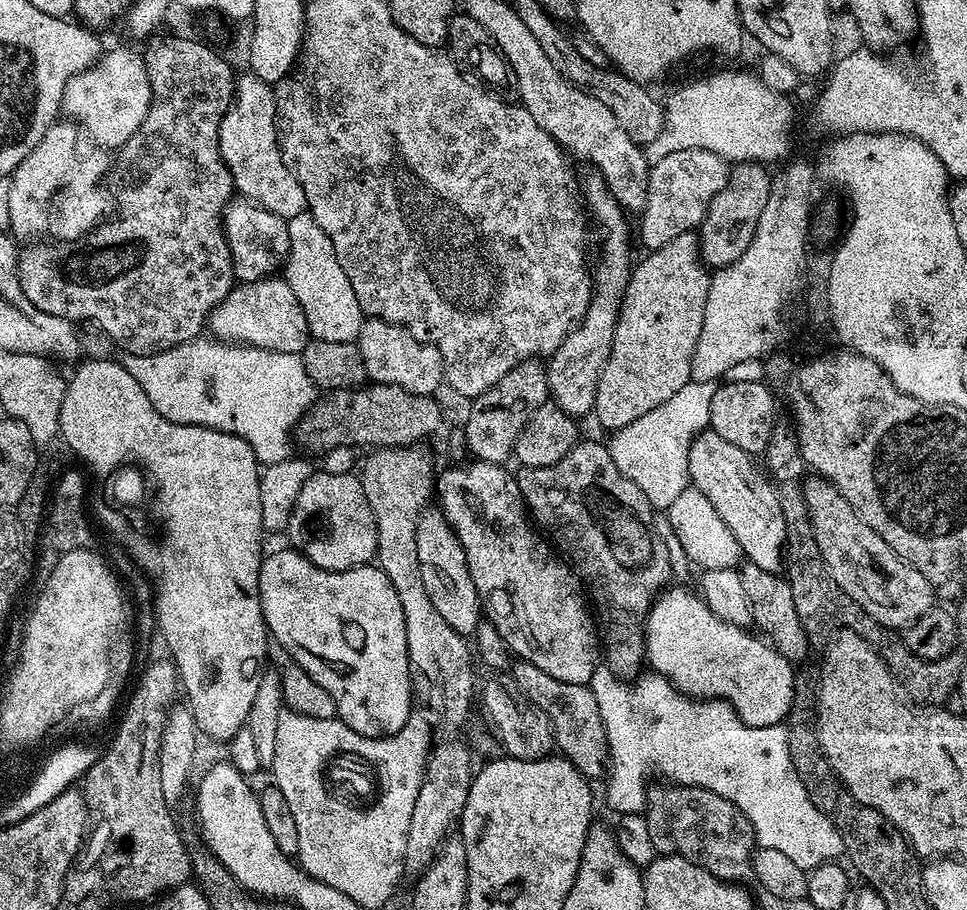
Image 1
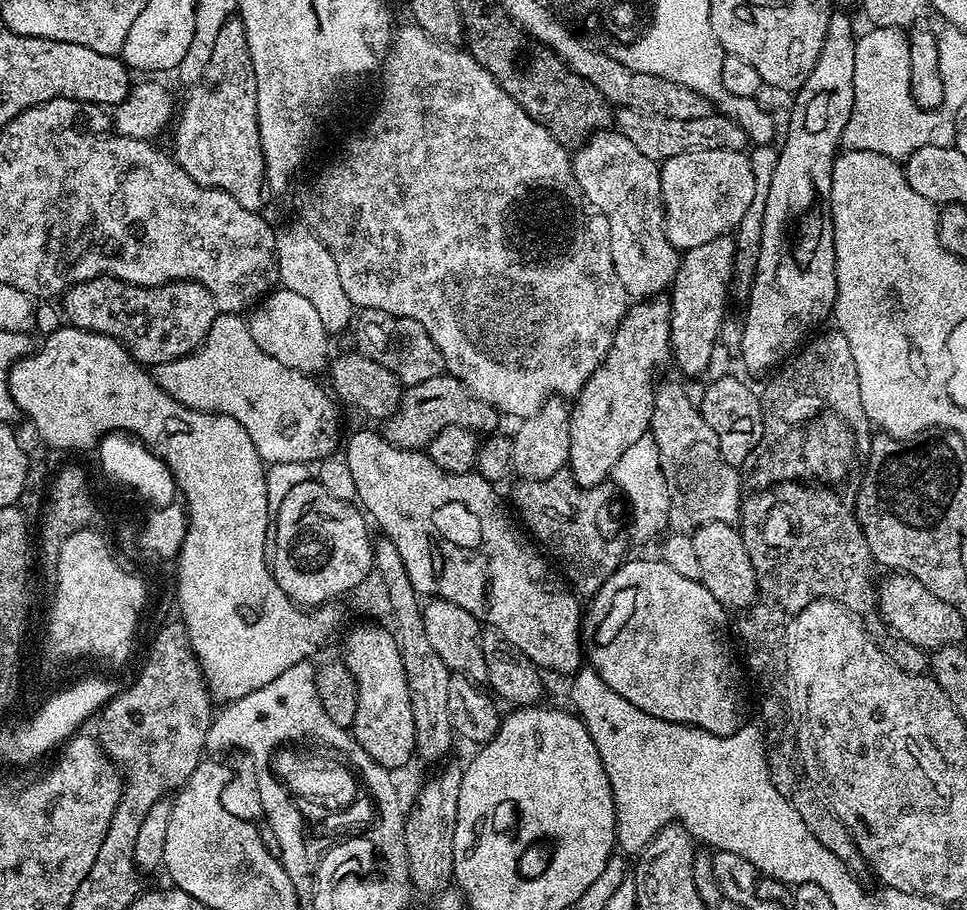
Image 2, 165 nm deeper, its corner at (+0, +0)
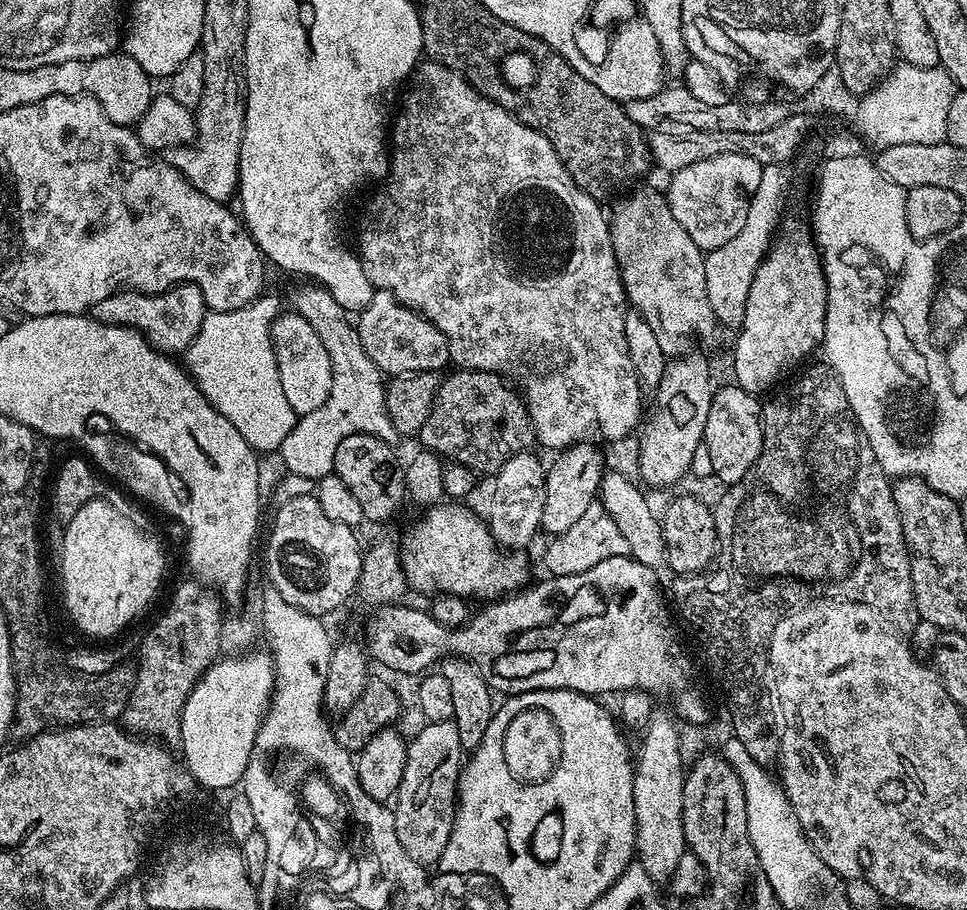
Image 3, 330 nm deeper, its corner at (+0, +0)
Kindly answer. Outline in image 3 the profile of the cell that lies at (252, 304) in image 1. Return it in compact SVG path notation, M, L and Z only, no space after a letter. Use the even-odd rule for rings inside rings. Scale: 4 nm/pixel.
M284 310L272 324L272 345L278 362L278 379L282 381L282 394L286 394L290 410L294 410L297 417L318 410L326 398L330 398L331 364L330 355L317 331L299 313Z

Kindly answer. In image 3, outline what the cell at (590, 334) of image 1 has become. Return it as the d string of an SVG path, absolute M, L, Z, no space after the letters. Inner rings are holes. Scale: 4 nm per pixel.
M535 451L520 452L510 458L491 478L484 478L476 485L475 495L485 496L482 519L492 532L496 543L508 550L524 550L532 535L541 531L542 506L544 505L545 469Z

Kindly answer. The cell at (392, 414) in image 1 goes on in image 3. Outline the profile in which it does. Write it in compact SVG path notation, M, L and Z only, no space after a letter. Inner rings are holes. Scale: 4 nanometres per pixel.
M452 370L447 375L436 391L430 418L426 418L418 433L425 449L471 472L495 474L510 458L533 447L528 407L523 396L504 377L493 372L467 370Z

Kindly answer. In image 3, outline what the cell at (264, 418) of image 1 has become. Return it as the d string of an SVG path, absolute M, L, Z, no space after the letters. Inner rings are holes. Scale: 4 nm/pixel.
M261 294L253 304L225 312L205 311L202 326L182 353L182 364L201 394L246 438L257 453L275 453L298 419L278 379L278 362L272 345L272 324L282 311L276 296Z

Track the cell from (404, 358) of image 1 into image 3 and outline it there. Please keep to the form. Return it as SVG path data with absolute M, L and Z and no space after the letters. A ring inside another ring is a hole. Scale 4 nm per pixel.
M373 291L370 302L359 312L354 325L366 354L389 377L411 372L440 372L449 367L448 343L442 330L421 312L398 302L394 294Z

